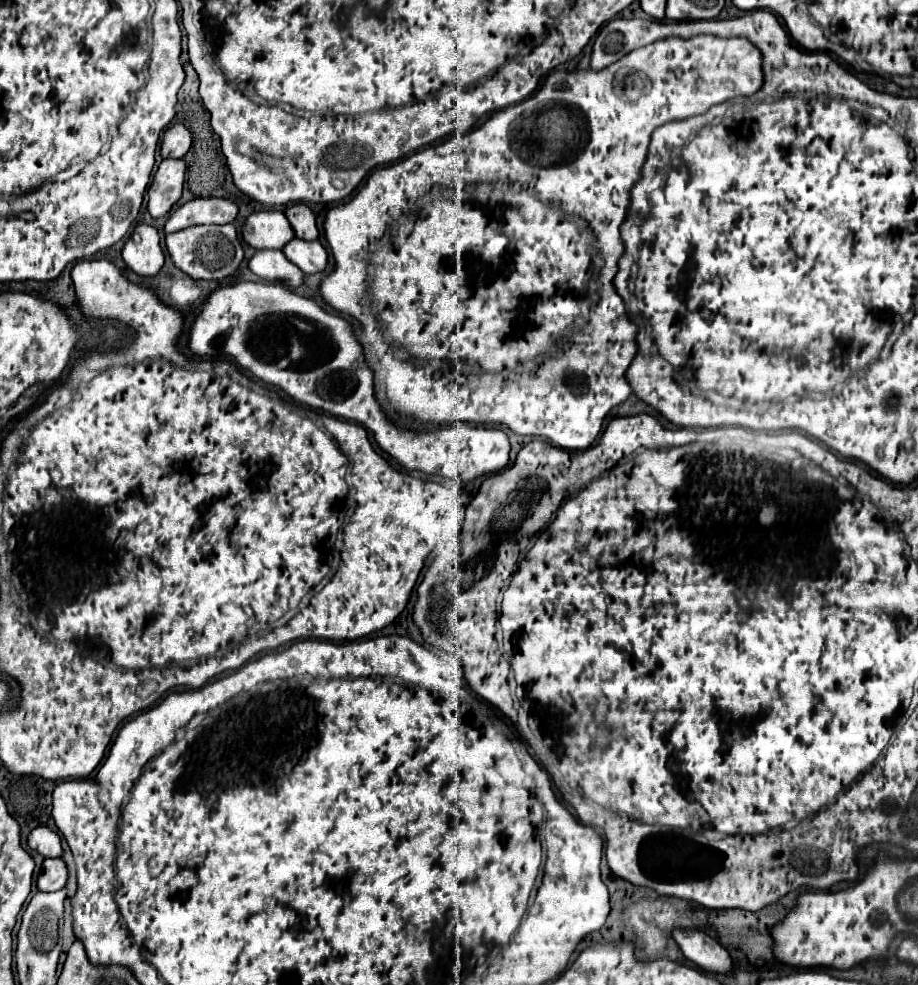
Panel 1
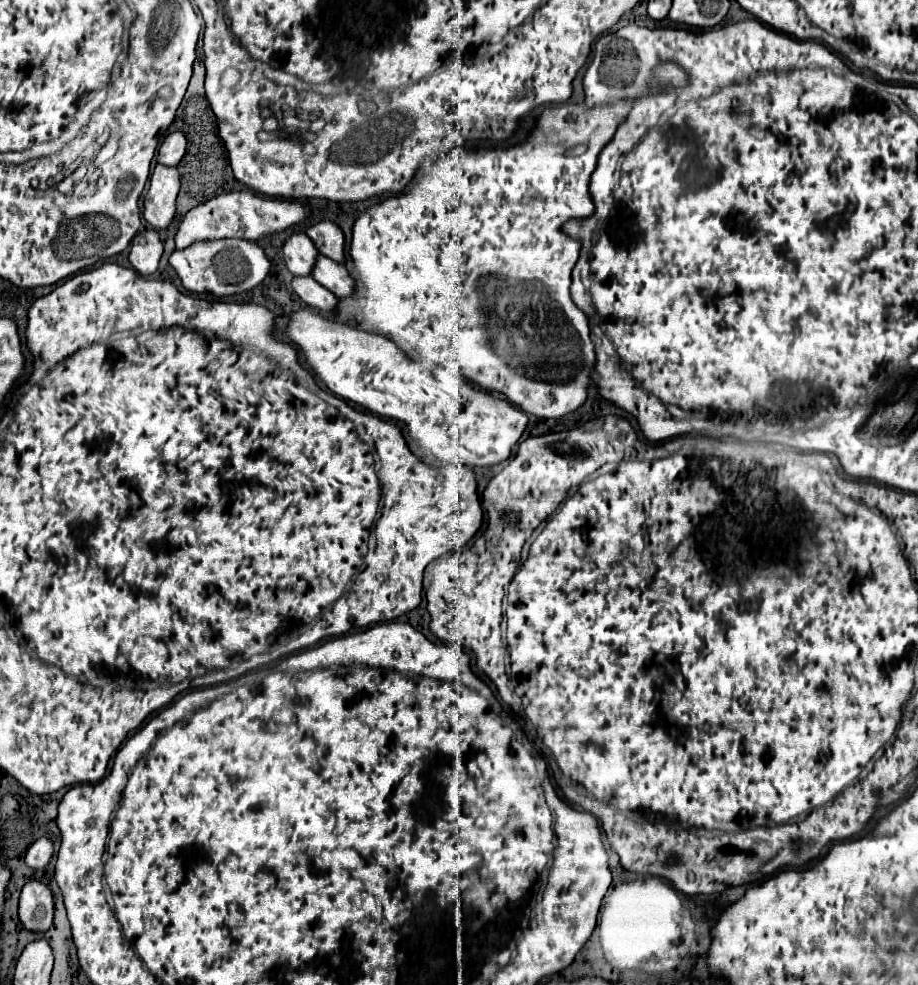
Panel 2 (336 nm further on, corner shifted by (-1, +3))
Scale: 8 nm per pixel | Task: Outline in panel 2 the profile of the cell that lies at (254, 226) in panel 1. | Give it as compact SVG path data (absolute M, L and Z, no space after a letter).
M301 232L291 234L285 240L281 252L283 252L285 266L293 276L311 274L311 268L315 264L315 256L319 254L315 244L311 242L311 238L307 234L301 234Z

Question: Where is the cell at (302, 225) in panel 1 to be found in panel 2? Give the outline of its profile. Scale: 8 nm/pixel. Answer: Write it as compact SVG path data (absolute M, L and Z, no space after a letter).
M323 220L319 224L313 224L307 228L305 232L313 244L317 246L317 250L321 254L325 254L327 258L335 260L335 262L343 262L343 232L337 224L329 222L329 220Z

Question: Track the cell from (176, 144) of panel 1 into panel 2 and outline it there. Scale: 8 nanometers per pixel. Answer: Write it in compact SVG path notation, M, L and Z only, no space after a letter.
M171 132L163 140L163 144L159 146L157 162L159 164L165 164L165 166L177 166L179 160L183 158L183 154L185 154L185 148L187 148L185 134L183 132Z

